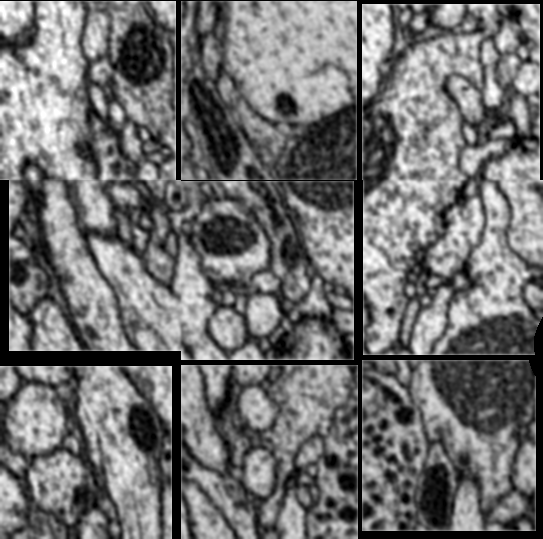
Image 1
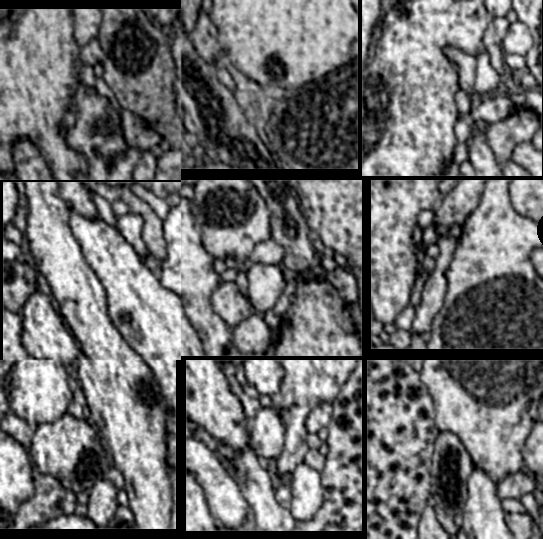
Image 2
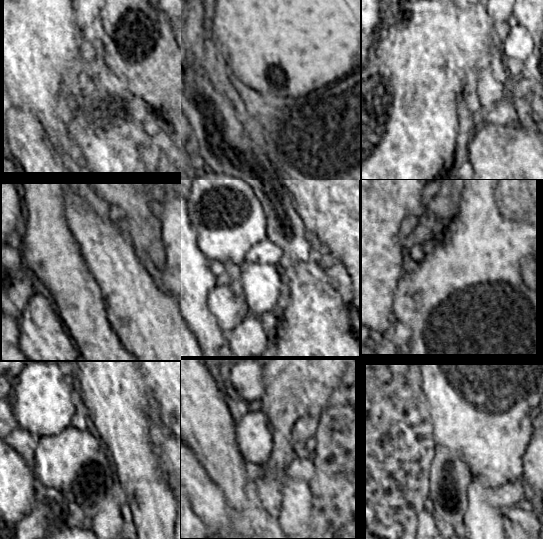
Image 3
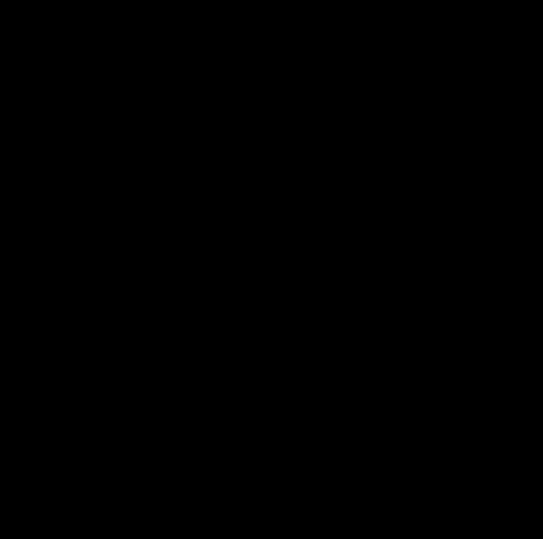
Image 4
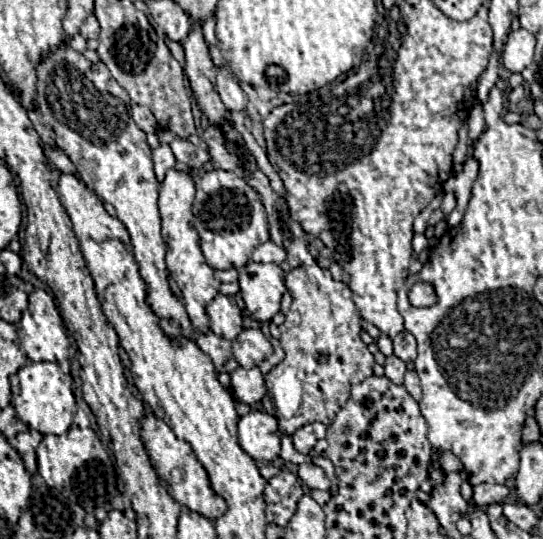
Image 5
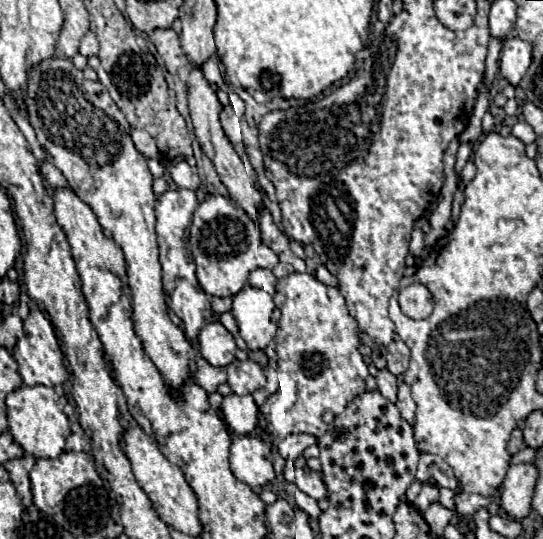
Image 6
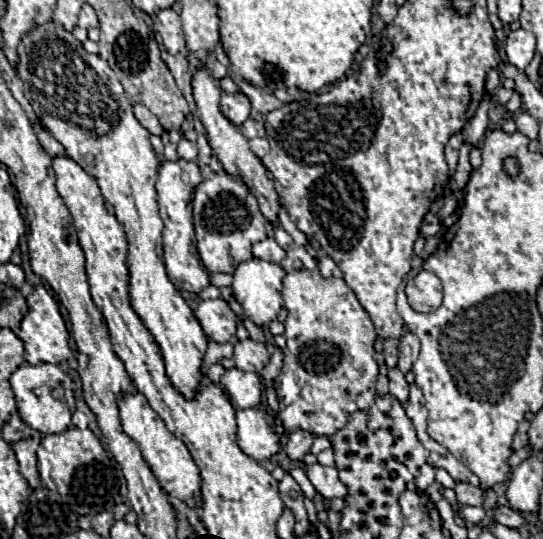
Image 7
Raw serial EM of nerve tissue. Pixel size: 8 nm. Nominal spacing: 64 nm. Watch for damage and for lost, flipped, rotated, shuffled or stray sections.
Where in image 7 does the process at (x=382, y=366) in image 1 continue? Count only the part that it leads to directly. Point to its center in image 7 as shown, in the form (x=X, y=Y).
(x=399, y=388)

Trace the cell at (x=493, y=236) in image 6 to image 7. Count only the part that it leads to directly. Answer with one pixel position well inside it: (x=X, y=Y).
(x=482, y=364)

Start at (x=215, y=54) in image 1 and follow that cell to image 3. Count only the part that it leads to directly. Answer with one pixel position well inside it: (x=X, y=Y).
(x=213, y=63)

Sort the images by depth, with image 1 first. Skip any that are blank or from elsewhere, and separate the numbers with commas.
1, 2, 3, 5, 6, 7

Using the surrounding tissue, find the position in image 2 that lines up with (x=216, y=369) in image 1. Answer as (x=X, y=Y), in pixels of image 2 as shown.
(x=218, y=337)

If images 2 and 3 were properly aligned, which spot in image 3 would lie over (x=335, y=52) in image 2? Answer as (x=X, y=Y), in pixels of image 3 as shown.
(x=338, y=63)

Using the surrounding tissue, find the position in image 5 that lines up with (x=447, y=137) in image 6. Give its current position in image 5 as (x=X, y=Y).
(x=452, y=128)

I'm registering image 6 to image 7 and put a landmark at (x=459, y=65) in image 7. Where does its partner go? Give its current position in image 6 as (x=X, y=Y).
(x=455, y=74)

